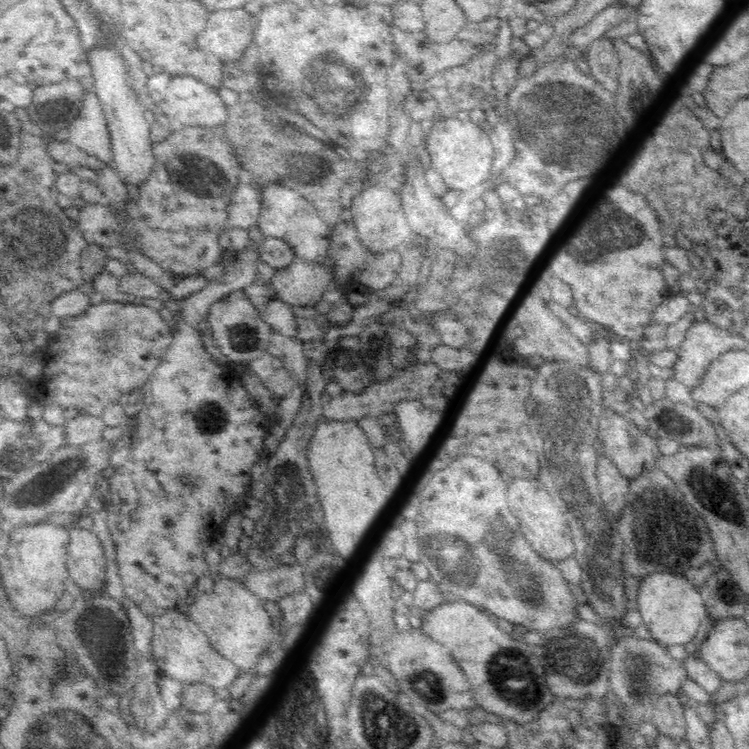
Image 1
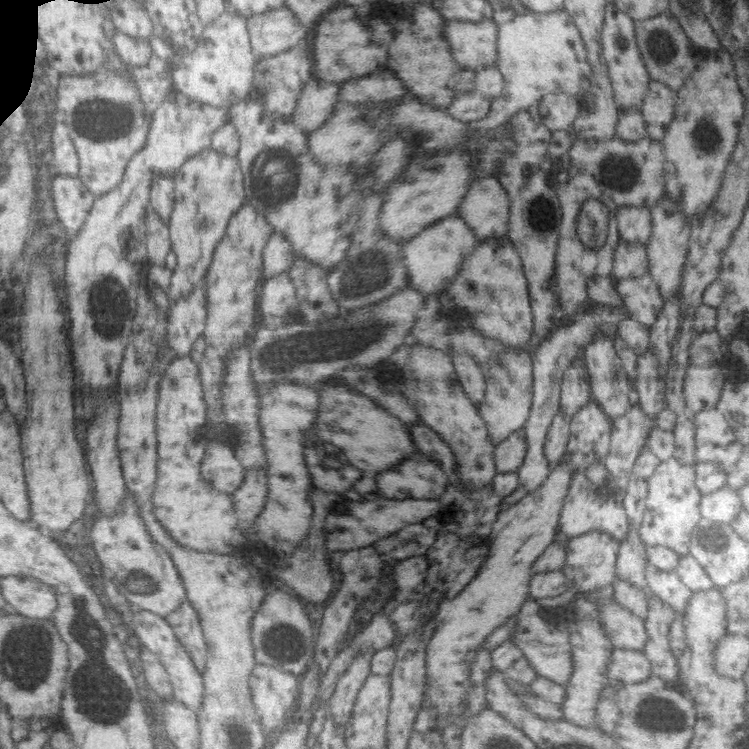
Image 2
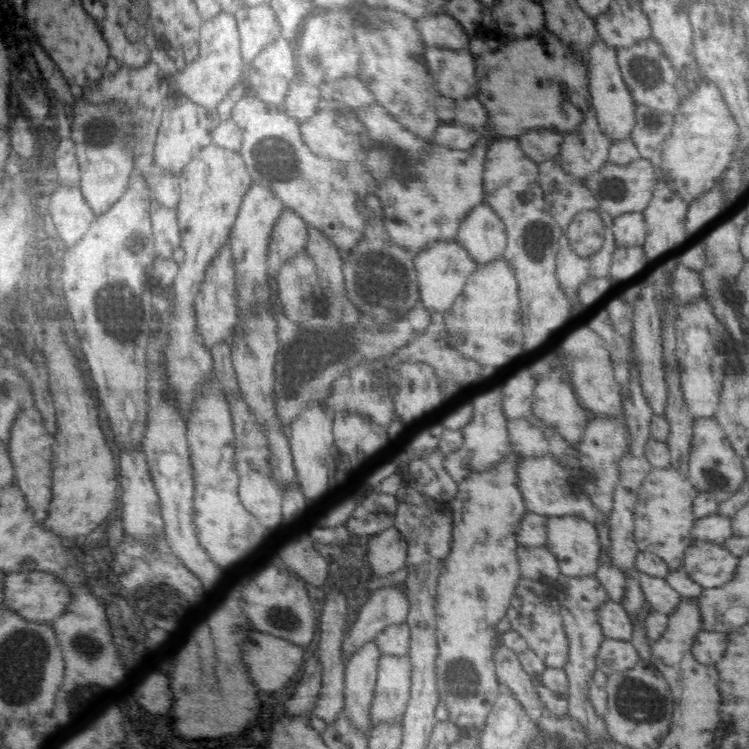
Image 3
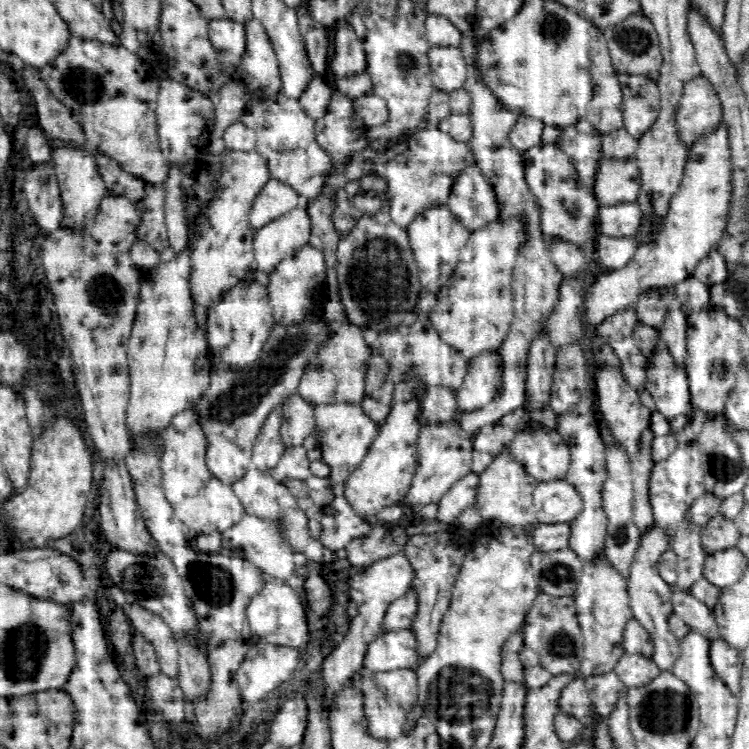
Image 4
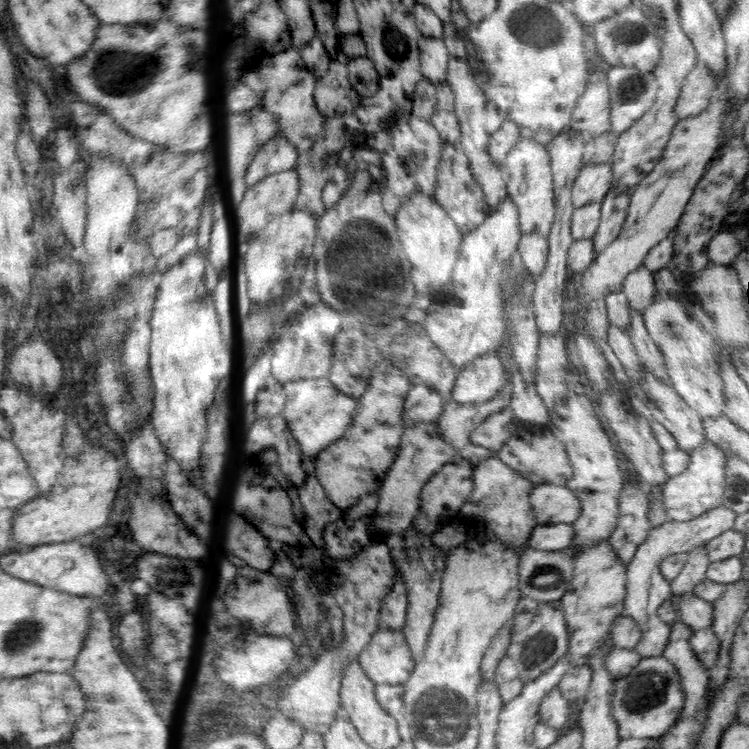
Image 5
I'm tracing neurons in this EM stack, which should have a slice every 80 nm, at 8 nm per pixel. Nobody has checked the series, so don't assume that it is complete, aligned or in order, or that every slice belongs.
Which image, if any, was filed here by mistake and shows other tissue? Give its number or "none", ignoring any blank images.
1

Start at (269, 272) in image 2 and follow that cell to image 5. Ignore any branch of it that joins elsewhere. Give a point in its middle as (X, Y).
(260, 204)

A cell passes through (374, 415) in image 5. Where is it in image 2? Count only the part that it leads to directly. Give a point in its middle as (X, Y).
(423, 479)

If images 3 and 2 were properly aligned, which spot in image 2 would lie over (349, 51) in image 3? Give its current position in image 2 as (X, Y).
(373, 40)

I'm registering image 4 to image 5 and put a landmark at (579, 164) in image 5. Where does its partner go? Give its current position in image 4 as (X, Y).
(601, 163)

